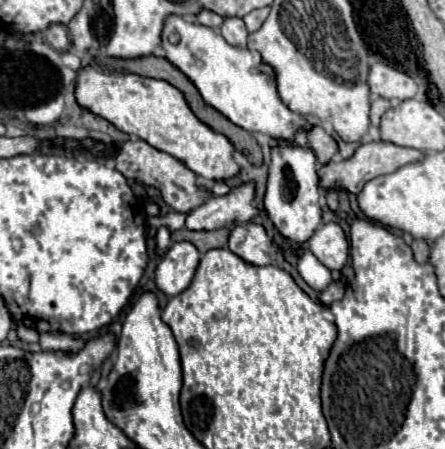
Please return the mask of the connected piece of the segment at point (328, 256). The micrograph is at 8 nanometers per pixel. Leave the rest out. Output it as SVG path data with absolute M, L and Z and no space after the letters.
M337 223L321 225L307 241L307 249L329 269L341 271L349 257L349 243L343 229Z

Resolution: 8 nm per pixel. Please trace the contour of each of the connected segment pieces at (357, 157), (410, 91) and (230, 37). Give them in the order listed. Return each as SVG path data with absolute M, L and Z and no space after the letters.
M369 141L369 143L361 143L357 147L357 151L349 157L349 159L341 159L341 161L329 161L325 165L319 165L317 173L319 173L319 185L325 191L337 189L337 191L347 191L347 193L359 193L363 189L363 185L379 175L387 175L397 171L399 167L413 163L417 159L421 159L423 153L417 149L407 149L407 147L397 147L393 143L385 143L385 141Z
M375 63L369 67L369 89L383 99L411 99L417 93L417 83L403 71L393 69L387 63Z
M237 17L225 19L219 31L221 31L221 35L225 37L227 43L231 43L231 45L235 45L235 47L247 47L247 35L249 35L249 33L247 33L247 29L245 29L243 19L237 19Z

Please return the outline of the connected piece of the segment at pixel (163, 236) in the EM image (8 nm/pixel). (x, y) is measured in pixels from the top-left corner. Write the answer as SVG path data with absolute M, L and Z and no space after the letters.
M159 227L159 231L157 231L157 237L155 237L155 241L157 241L157 245L155 245L155 249L157 249L157 253L159 255L163 255L167 249L169 249L169 245L171 245L171 231L167 229L167 227Z

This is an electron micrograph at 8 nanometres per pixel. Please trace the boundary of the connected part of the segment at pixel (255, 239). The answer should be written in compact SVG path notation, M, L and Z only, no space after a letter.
M249 223L237 225L229 235L229 249L251 265L275 265L283 263L283 253L267 237L263 225Z

